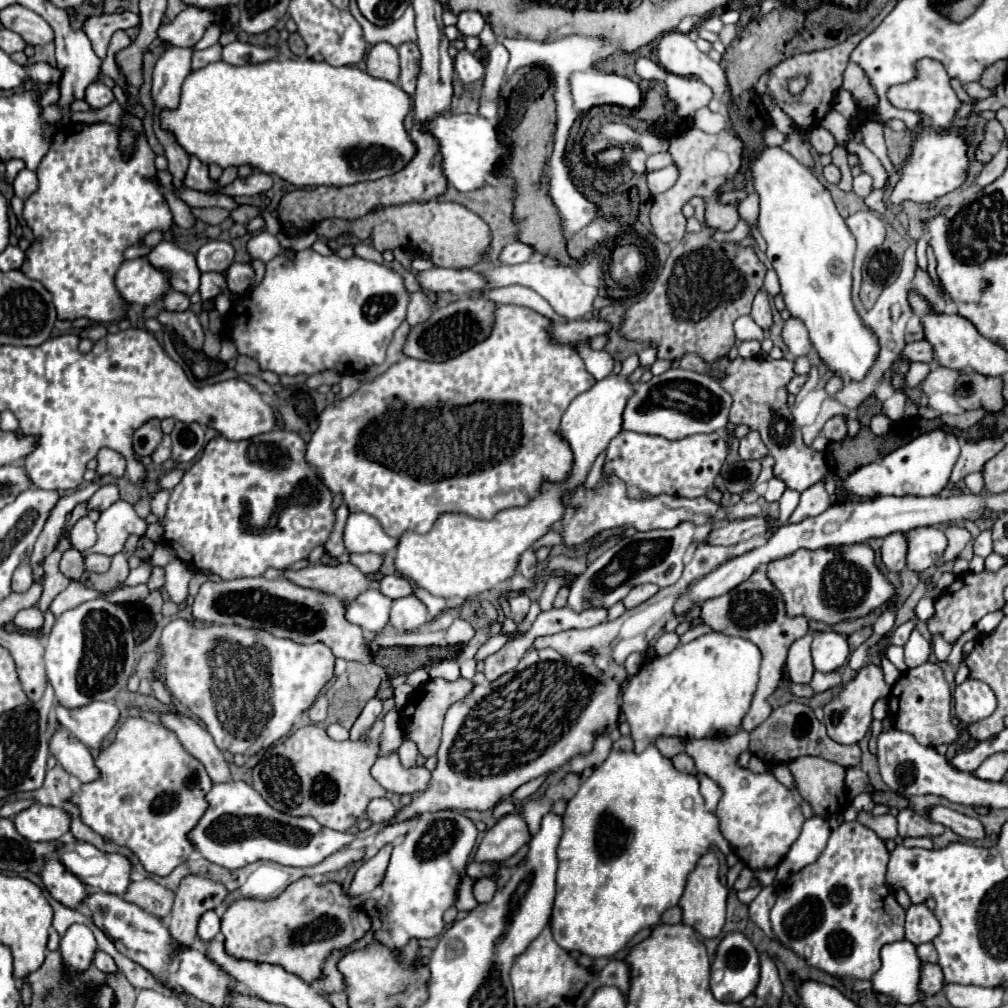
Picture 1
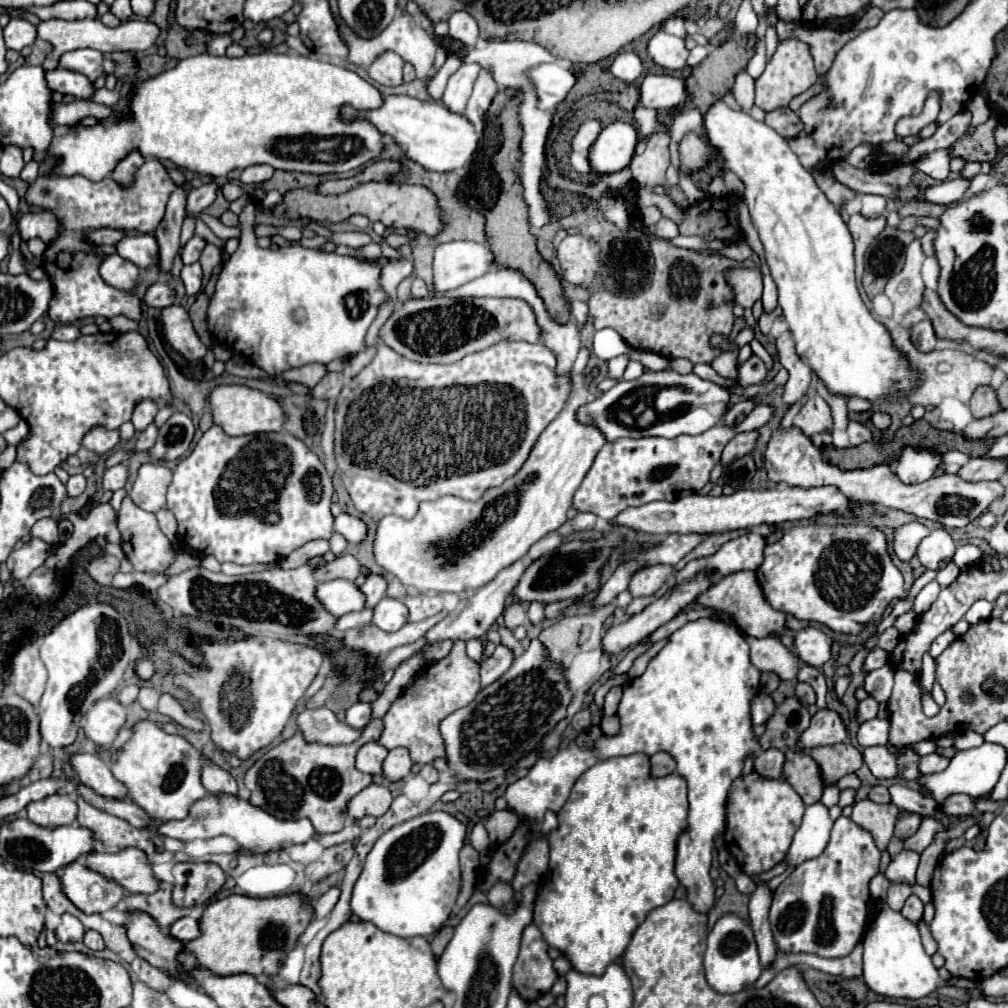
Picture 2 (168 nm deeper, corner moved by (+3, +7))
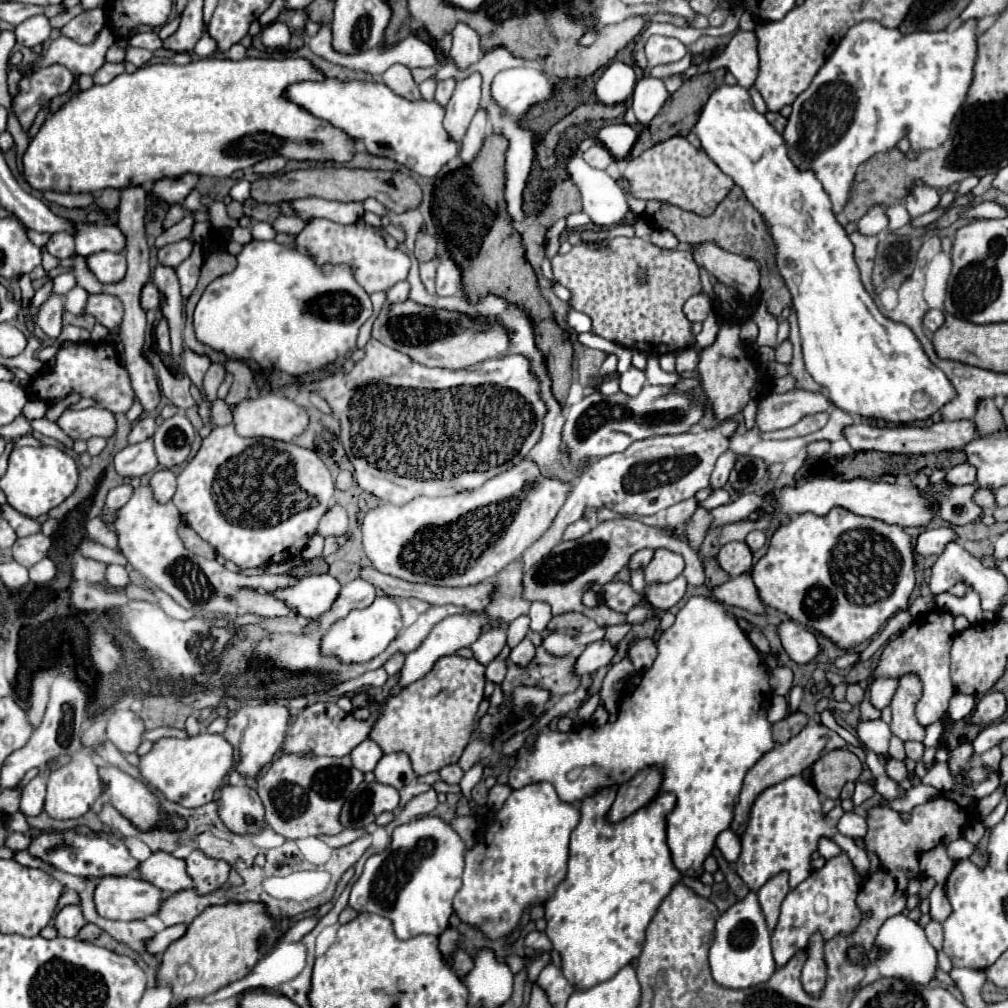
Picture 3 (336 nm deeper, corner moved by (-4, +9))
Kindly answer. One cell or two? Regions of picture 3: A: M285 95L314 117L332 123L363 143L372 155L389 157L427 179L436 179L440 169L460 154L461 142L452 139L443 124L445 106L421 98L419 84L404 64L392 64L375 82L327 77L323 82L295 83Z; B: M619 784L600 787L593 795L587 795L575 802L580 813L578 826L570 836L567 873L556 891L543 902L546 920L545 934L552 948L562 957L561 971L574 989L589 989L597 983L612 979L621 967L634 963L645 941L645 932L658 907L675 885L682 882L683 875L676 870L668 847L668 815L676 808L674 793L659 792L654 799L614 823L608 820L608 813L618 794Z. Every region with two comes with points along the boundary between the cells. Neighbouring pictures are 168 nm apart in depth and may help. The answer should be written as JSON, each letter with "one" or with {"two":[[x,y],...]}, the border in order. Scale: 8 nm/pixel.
{"A":{"two":[[378,80],[387,84],[397,94],[406,98],[420,98]]},"B":"one"}

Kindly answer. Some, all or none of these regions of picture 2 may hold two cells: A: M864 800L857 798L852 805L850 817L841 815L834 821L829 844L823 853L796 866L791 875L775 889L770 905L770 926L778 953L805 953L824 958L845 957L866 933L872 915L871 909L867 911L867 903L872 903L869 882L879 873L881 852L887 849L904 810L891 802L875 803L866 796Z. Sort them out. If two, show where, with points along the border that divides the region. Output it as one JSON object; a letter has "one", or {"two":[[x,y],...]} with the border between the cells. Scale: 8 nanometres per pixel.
{"A":{"two":[[849,818],[872,836],[874,844],[881,851]]}}

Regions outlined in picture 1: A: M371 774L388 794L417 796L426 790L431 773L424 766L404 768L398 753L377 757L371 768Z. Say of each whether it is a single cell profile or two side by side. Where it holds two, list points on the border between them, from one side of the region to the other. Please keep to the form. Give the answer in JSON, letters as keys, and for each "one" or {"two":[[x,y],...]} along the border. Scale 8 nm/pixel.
{"A":"one"}

